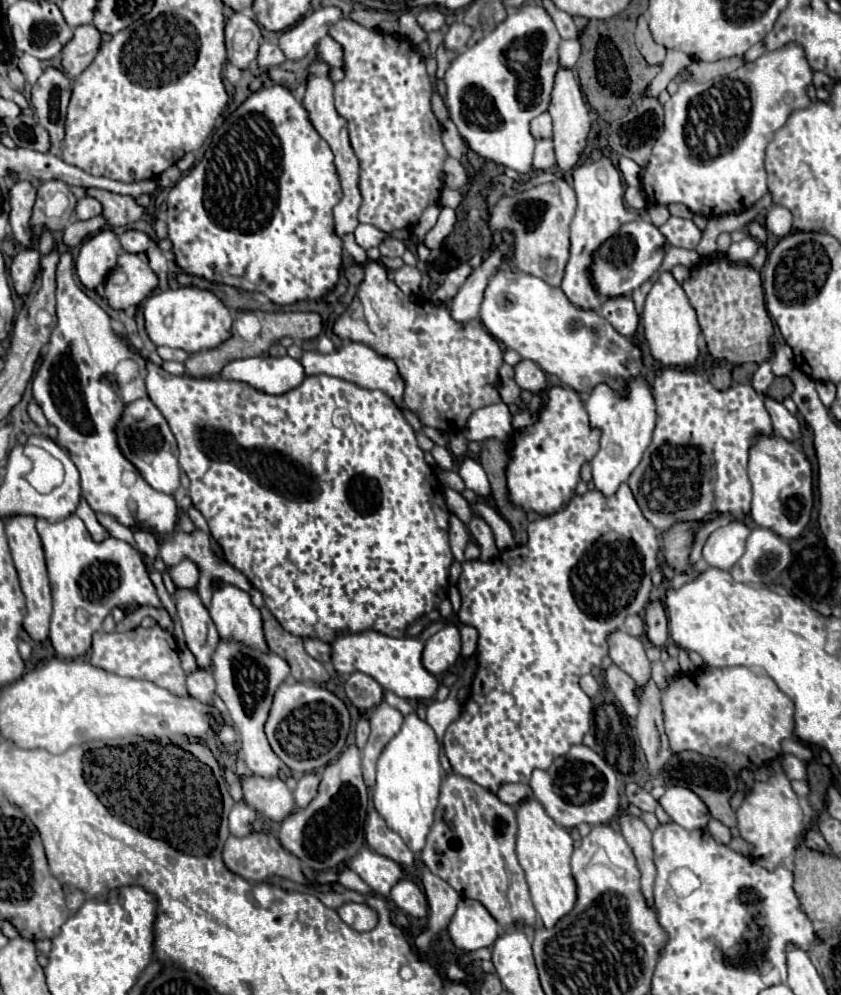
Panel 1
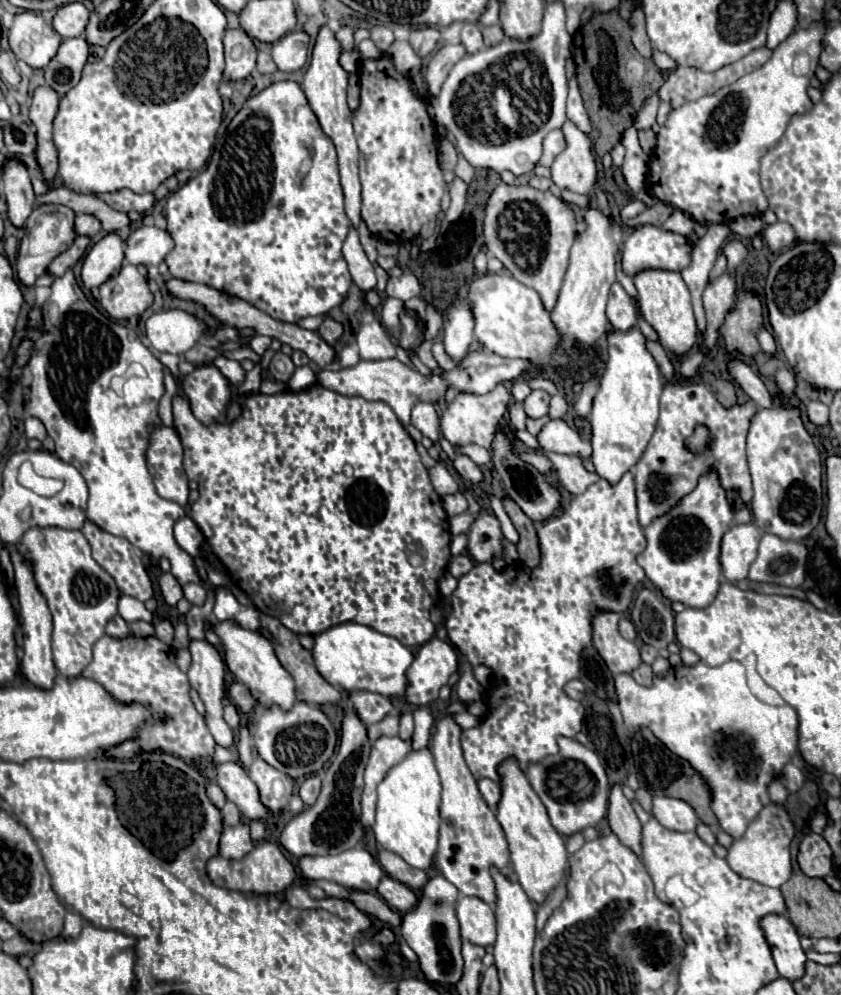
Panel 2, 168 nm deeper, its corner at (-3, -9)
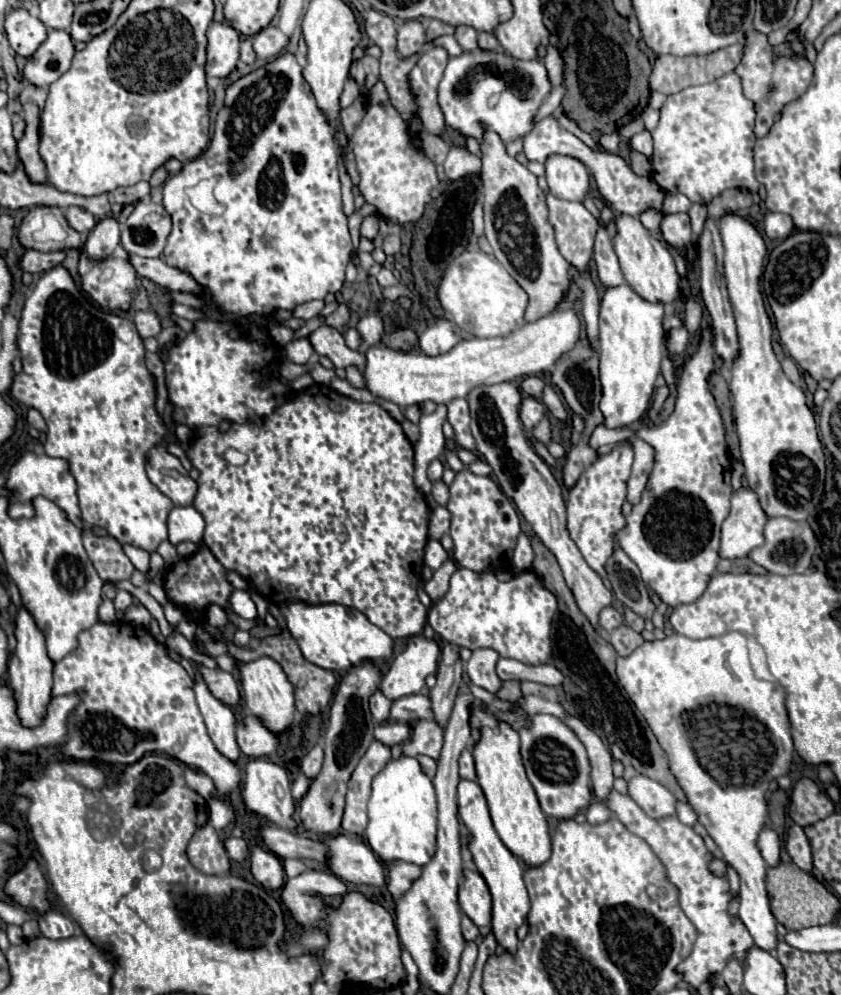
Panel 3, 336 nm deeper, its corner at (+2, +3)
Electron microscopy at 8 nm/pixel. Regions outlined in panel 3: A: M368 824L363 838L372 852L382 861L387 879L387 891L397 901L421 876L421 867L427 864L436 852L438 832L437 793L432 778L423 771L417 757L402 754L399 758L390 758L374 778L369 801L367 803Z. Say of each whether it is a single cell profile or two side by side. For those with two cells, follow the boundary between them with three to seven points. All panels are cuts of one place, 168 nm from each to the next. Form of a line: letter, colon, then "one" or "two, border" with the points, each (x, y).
A: two, border (383, 864), (396, 858), (416, 863), (420, 867)

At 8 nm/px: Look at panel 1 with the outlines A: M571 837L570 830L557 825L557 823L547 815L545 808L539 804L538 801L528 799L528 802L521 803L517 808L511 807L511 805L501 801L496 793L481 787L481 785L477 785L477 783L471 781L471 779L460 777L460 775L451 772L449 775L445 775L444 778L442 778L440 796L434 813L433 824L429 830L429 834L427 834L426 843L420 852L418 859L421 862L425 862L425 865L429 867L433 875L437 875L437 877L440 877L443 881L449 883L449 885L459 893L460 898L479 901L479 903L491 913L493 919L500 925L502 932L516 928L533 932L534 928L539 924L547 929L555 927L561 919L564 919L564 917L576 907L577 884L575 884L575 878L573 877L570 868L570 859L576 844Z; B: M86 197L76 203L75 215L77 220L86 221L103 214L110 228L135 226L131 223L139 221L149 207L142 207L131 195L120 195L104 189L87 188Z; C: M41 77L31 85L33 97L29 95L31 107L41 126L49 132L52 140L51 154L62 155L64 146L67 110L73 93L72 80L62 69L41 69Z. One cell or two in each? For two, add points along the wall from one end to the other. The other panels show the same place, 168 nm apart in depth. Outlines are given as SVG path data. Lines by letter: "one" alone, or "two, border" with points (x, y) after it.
A: two, border (516, 808), (516, 858), (524, 872), (530, 899), (540, 923)
B: two, border (87, 196), (93, 196), (100, 203), (102, 213)
C: one

